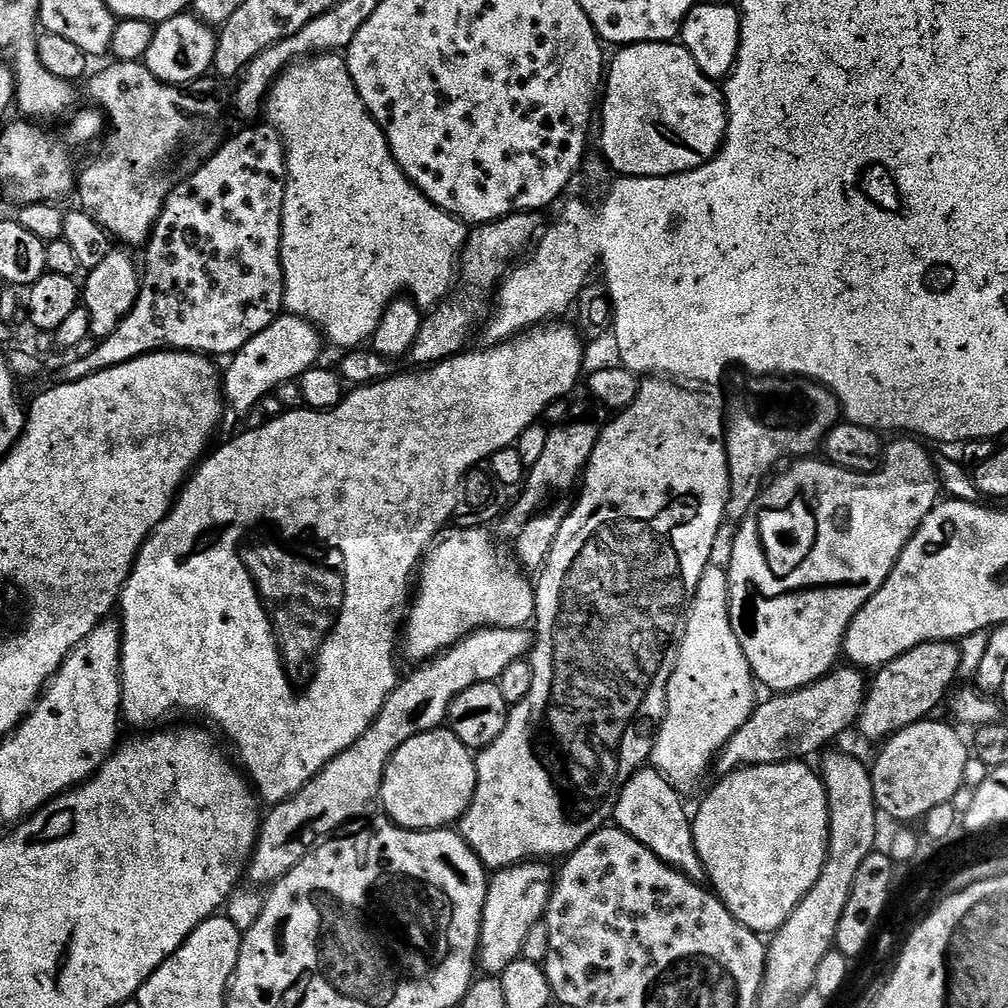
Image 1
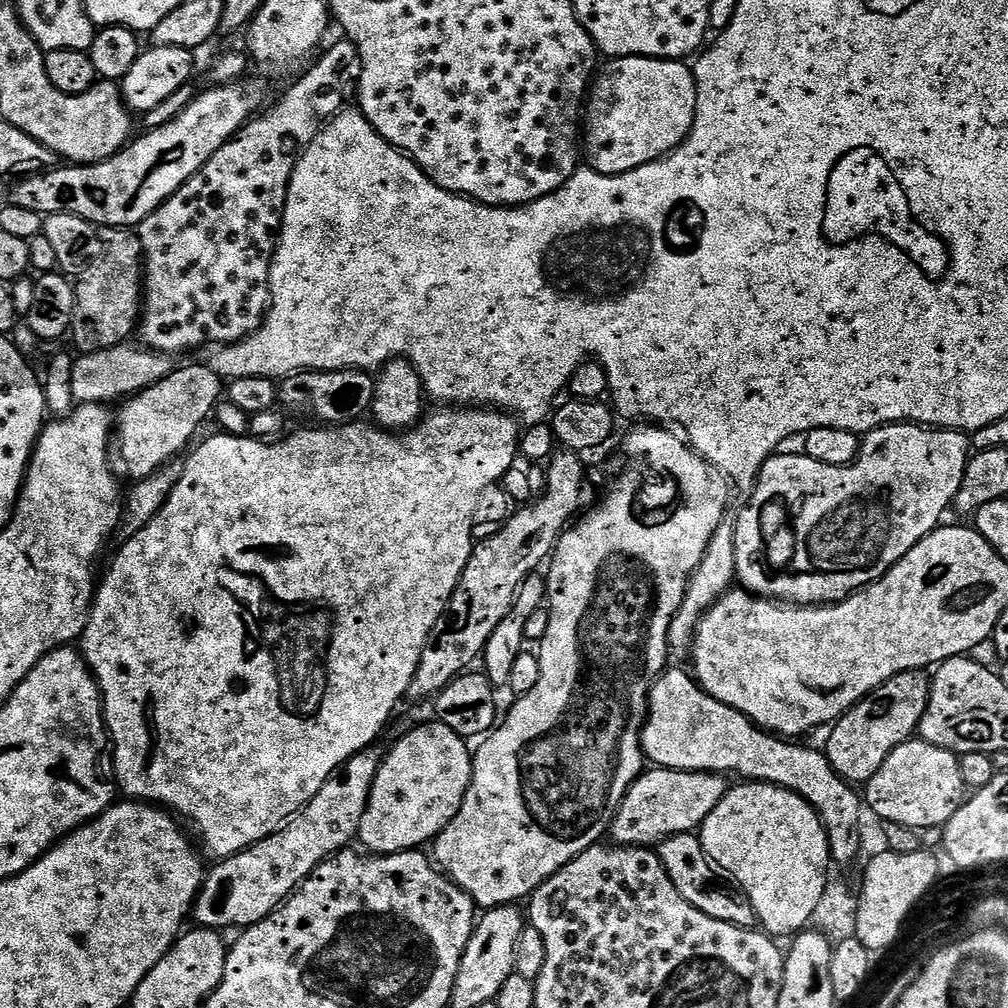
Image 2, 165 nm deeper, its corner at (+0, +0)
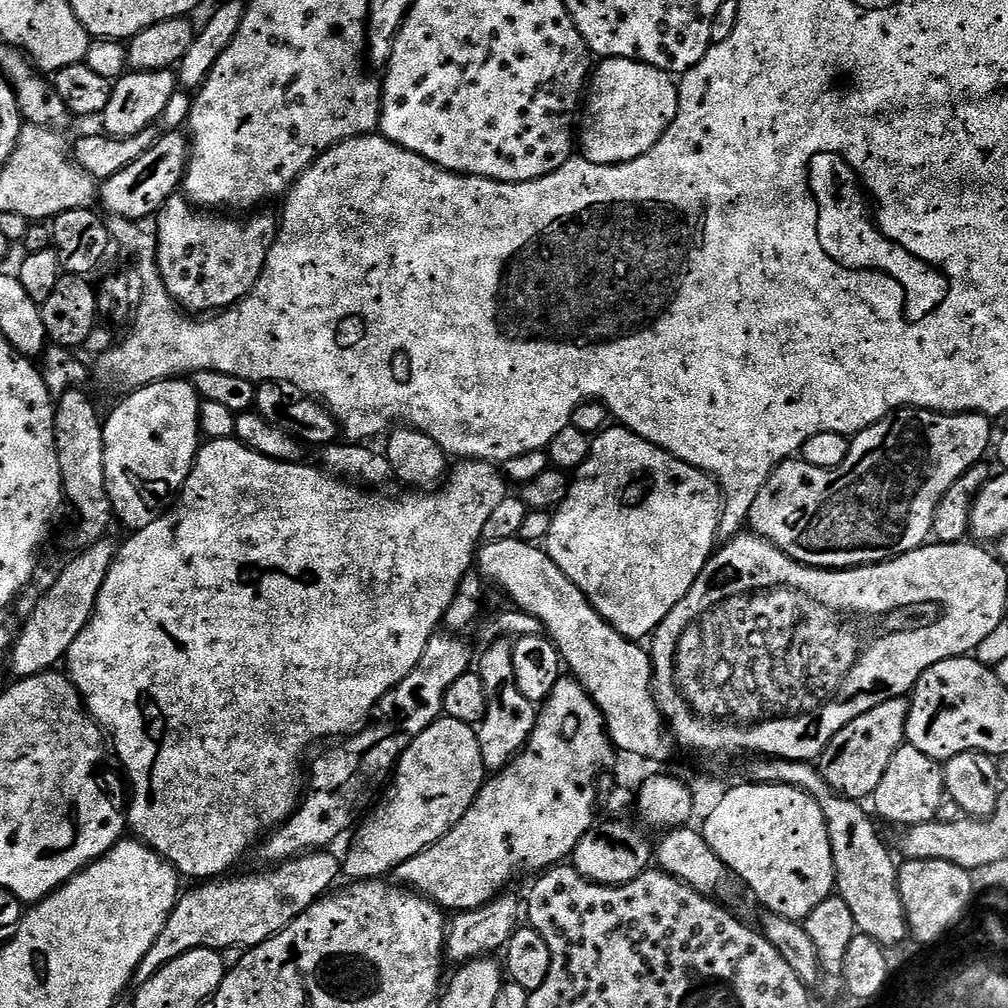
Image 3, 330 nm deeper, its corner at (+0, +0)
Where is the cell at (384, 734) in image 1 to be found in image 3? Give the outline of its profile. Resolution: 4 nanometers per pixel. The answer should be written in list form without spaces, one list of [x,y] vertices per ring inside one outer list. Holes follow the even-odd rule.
[[[313,850],[295,860],[285,860],[268,866],[265,872],[252,872],[249,876],[213,878],[183,893],[177,899],[174,910],[162,926],[162,934],[146,950],[146,958],[138,966],[134,977],[137,985],[150,982],[162,966],[174,962],[182,954],[199,948],[256,948],[266,942],[287,924],[294,922],[321,896],[333,891],[336,879],[341,879],[342,864],[328,850]]]

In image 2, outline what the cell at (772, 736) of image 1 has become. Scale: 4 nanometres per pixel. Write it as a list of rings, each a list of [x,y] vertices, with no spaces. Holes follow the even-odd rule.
[[[649,767],[641,772],[639,778],[630,786],[630,790],[622,798],[616,817],[612,819],[610,836],[617,845],[625,848],[642,848],[659,845],[661,840],[669,840],[683,832],[695,833],[704,820],[722,802],[728,793],[730,784],[719,772],[679,772],[673,768]]]

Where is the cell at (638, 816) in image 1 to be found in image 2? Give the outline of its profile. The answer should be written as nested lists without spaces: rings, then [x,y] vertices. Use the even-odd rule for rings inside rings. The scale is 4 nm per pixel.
[[[683,832],[671,836],[669,840],[661,840],[658,855],[666,874],[670,874],[670,882],[674,882],[678,894],[682,894],[682,898],[686,898],[686,902],[690,902],[694,910],[702,910],[702,914],[710,914],[710,918],[718,918],[718,922],[730,922],[739,928],[757,927],[756,911],[747,896],[731,883],[723,884],[719,875],[712,876],[714,865],[704,853],[699,835]]]

